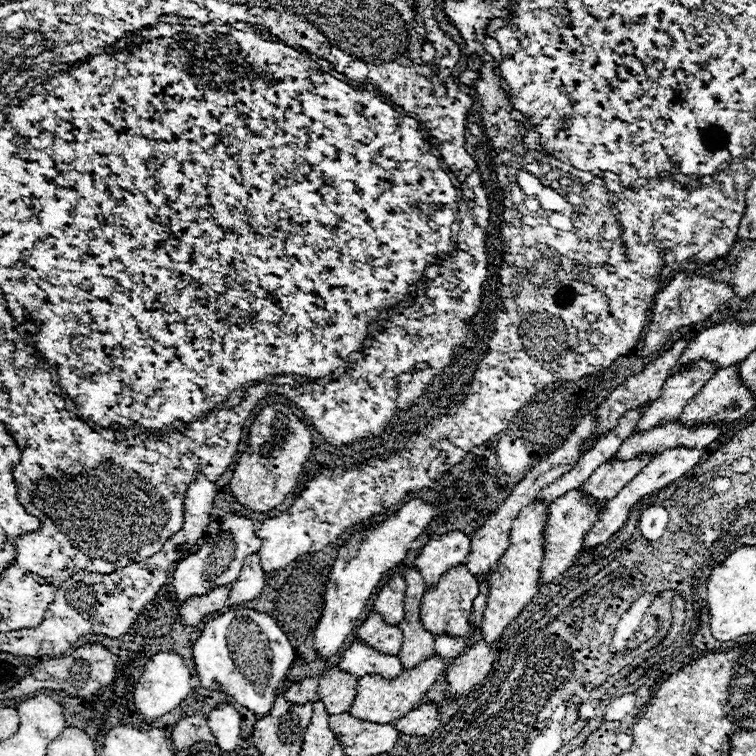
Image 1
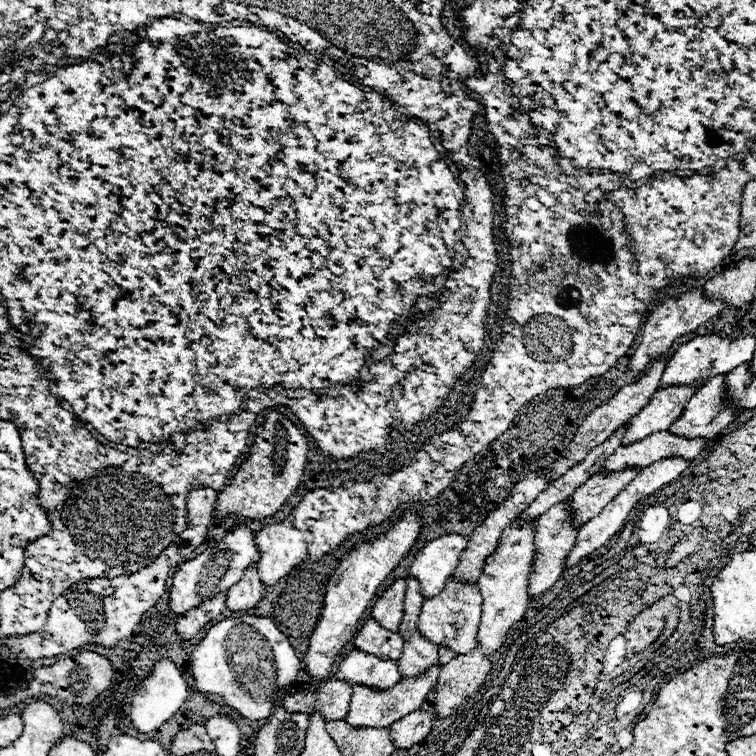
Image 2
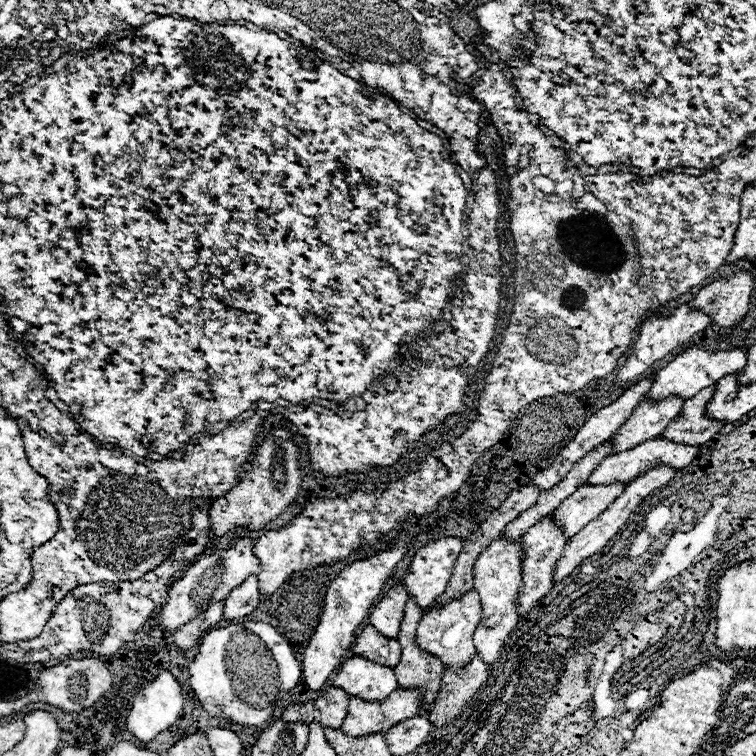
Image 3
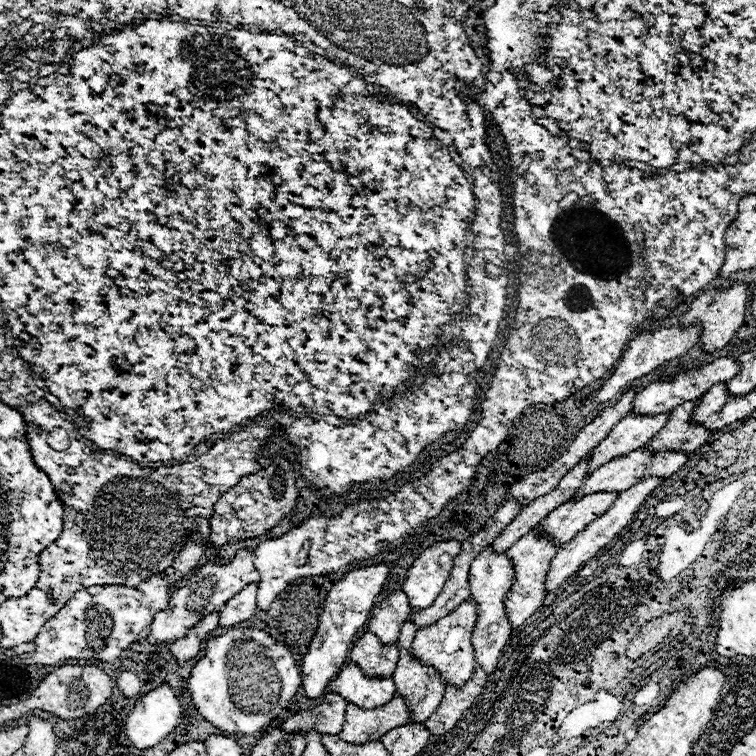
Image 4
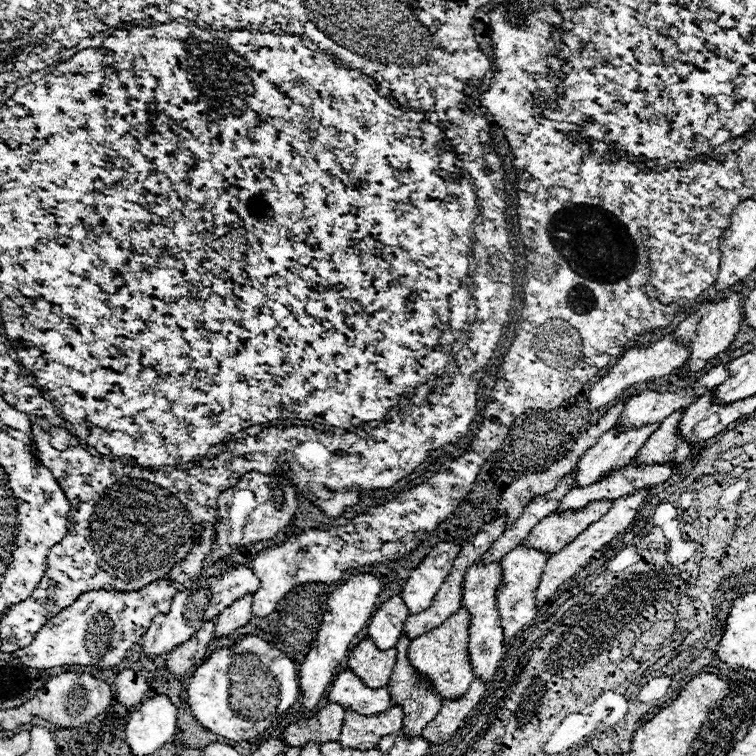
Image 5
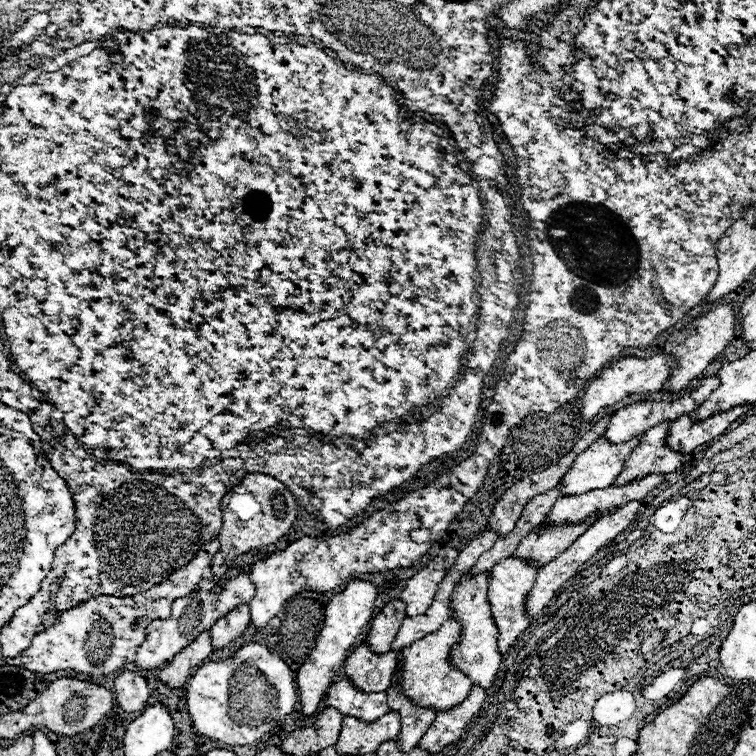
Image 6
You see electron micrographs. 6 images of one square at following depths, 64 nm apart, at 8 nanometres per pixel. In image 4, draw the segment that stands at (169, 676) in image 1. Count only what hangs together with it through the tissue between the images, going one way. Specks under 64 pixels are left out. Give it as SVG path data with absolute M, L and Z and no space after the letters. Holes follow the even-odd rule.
M168 682L142 694L126 720L126 736L140 750L152 748L178 726L182 706Z

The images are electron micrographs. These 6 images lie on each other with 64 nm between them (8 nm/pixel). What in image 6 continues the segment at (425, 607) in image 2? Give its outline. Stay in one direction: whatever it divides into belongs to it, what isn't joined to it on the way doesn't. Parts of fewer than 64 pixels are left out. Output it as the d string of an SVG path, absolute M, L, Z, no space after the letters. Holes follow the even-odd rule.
M450 618L446 620L446 624L442 624L442 628L438 628L438 632L432 632L430 636L416 640L410 648L402 650L404 674L402 674L400 684L402 684L404 694L410 696L414 704L434 706L436 712L442 712L466 700L472 688L472 680L450 664L450 650L454 644L460 642L460 636L462 636L462 624Z

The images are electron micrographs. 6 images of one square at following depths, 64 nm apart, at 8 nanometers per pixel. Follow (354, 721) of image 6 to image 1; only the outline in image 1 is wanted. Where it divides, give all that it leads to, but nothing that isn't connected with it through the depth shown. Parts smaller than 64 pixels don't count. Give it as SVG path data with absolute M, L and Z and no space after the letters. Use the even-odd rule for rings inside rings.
M434 654L432 658L424 660L422 664L410 668L410 670L402 670L402 674L394 680L384 680L378 674L366 674L364 678L358 680L358 692L356 698L350 706L350 712L358 718L370 720L370 722L378 722L378 724L386 724L386 722L394 722L398 718L402 718L406 712L414 710L418 706L418 702L426 696L428 688L436 682L438 674L444 672L444 658Z

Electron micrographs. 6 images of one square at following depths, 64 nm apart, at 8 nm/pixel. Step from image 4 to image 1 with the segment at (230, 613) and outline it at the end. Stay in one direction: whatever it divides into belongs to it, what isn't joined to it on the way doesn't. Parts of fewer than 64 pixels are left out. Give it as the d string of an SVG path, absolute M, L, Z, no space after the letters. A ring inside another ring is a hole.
M250 554L244 560L242 572L230 590L230 604L242 604L256 600L266 584L266 572L260 566L258 554Z

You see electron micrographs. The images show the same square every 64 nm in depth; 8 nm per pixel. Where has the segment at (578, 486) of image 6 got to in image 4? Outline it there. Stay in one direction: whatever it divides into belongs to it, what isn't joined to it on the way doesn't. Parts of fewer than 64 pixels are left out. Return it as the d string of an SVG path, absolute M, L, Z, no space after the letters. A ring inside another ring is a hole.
M630 412L630 416L620 420L612 428L612 432L592 450L590 472L616 456L624 456L648 444L648 440L652 440L666 426L668 418L670 418L670 412L662 416L640 416Z

